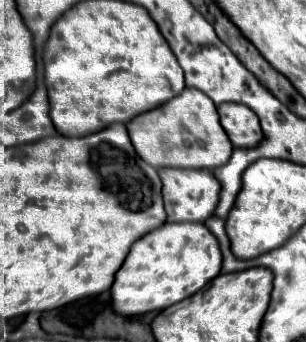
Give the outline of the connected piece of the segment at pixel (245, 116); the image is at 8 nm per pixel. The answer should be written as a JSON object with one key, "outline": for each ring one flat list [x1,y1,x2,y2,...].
{"outline":[[240,103,218,105,218,115,224,131,234,147,254,147,262,141,262,129,252,109]]}

